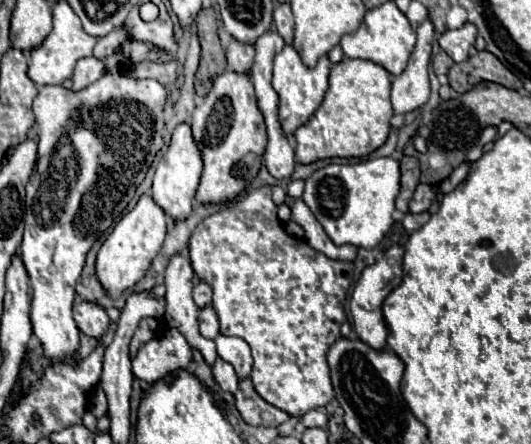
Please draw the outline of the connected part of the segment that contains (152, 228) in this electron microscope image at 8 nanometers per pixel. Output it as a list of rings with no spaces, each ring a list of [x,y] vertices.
[[[141,197],[135,205],[133,211],[129,211],[109,233],[105,243],[101,245],[97,253],[97,279],[105,287],[105,293],[111,299],[117,299],[123,291],[135,287],[135,283],[147,273],[151,261],[159,253],[163,239],[167,231],[167,215],[163,209],[151,199],[151,197]]]

